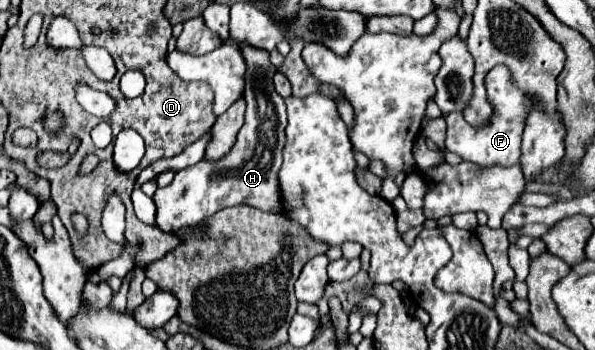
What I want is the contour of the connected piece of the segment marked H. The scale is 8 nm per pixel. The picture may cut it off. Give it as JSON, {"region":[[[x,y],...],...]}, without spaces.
{"region":[[[241,46],[245,64],[247,64],[247,84],[245,84],[245,102],[247,102],[247,110],[245,110],[245,124],[239,130],[237,142],[233,146],[233,150],[223,156],[219,162],[197,162],[197,166],[185,168],[181,172],[175,174],[175,180],[165,186],[165,188],[157,188],[153,202],[157,206],[157,228],[161,228],[163,232],[175,232],[181,226],[195,226],[199,224],[203,218],[209,218],[209,214],[215,214],[221,208],[227,206],[237,206],[241,202],[257,206],[261,210],[269,210],[269,212],[281,212],[283,210],[283,196],[281,196],[281,188],[279,188],[279,168],[281,168],[281,158],[283,158],[283,146],[285,146],[285,128],[287,128],[287,112],[285,112],[285,102],[281,96],[275,94],[273,90],[273,74],[275,74],[275,66],[269,62],[267,52],[263,50],[253,50],[251,46]]]}

